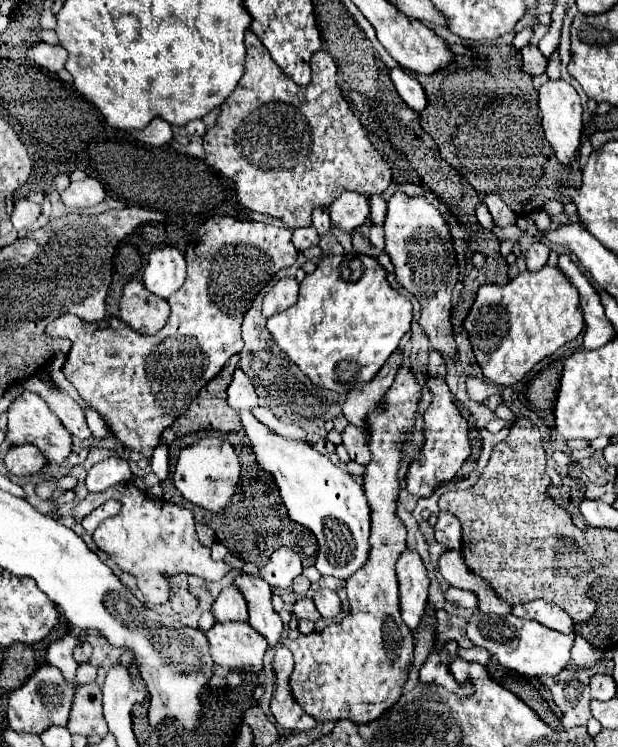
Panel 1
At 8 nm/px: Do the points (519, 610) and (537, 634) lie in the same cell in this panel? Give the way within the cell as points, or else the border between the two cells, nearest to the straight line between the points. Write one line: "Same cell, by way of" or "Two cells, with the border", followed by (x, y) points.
Two cells, with the border (512, 613), (519, 618), (538, 622), (551, 630), (556, 630), (563, 634), (574, 634)

